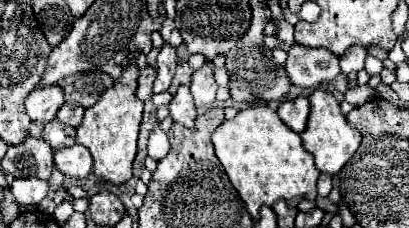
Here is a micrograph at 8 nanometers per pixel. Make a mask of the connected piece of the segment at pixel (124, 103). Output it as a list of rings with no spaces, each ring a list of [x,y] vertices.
[[[129,65],[115,85],[107,89],[93,107],[85,109],[83,123],[77,127],[77,143],[89,149],[93,157],[93,173],[113,185],[121,185],[131,179],[131,167],[137,153],[137,135],[143,115],[143,103],[135,97],[137,73],[137,65]]]

